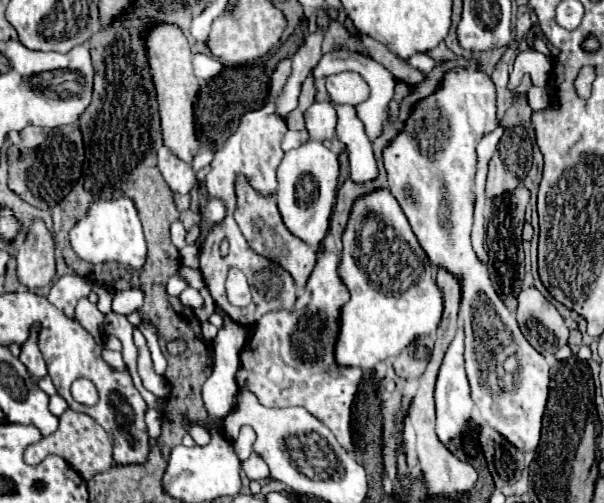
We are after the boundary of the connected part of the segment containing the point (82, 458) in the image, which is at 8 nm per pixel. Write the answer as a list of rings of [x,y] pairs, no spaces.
[[[70,408],[60,416],[60,426],[52,436],[46,436],[40,442],[26,448],[24,460],[28,464],[40,464],[48,454],[56,454],[56,456],[64,458],[84,480],[92,480],[96,474],[102,474],[114,466],[112,440],[108,438],[104,428],[100,428],[100,424],[96,424],[96,420],[92,416],[74,412]]]

